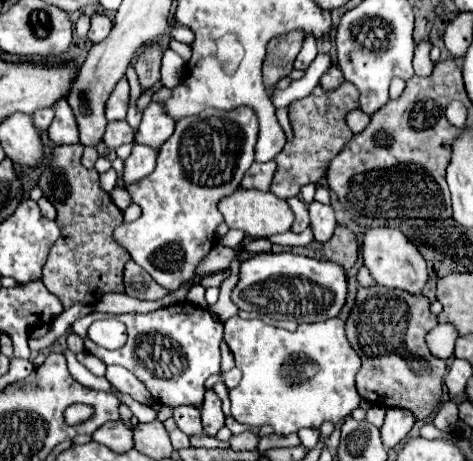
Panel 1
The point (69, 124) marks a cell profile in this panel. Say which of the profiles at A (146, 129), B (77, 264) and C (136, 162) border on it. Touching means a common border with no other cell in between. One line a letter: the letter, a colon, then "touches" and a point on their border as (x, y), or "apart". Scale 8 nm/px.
A: apart
B: touches (66, 144)
C: apart

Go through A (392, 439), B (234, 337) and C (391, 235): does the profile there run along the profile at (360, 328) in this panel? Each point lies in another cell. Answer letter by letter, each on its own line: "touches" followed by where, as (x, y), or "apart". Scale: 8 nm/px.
A: touches (405, 409)
B: touches (359, 359)
C: touches (398, 289)

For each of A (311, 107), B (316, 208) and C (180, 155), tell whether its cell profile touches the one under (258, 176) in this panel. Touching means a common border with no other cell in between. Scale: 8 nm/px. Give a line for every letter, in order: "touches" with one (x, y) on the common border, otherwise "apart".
A: touches (273, 174)
B: apart
C: touches (244, 173)

